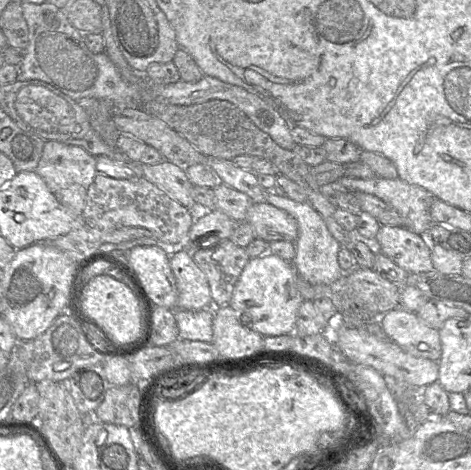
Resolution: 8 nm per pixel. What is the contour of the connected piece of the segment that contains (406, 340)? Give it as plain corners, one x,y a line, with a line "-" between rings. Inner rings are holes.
396,308
383,314
379,322
388,339
404,351
439,362
442,354
439,329
423,323
416,313

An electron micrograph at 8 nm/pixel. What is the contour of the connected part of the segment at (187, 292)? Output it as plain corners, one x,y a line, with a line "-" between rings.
182,244
170,257
170,267
176,282
177,308
191,311
213,308
207,278

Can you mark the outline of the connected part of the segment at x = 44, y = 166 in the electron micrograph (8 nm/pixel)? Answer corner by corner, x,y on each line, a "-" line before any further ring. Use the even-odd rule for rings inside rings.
55,140
45,142
35,171
53,192
71,184
88,188
97,174
94,156
80,146

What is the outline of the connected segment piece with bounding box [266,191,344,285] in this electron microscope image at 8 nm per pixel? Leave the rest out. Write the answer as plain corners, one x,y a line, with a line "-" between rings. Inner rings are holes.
268,191
266,202
289,213
298,224
298,237
294,242
296,255
292,261
298,275
315,285
331,285
337,281
344,272
338,263
340,243
329,232
325,219
308,203
300,203
284,196
278,196

